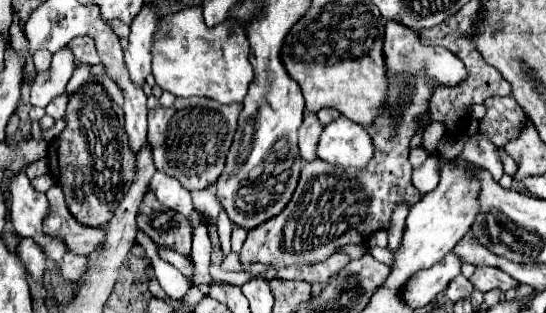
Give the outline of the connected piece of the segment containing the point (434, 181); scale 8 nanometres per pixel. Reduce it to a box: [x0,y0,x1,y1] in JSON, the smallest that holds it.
[412,155,440,193]

